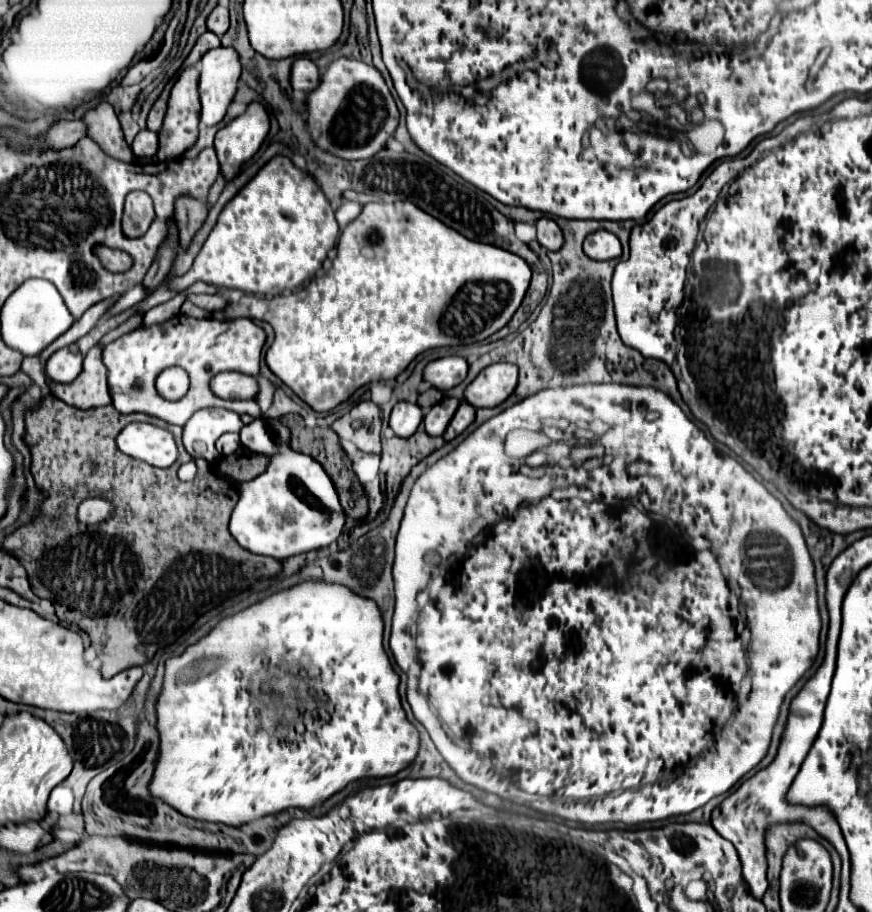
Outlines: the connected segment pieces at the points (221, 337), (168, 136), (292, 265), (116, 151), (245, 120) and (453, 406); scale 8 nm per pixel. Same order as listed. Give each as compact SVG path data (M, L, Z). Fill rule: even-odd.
M181 314L173 316L171 320L165 320L163 324L155 324L149 328L141 326L135 332L121 336L117 342L111 342L103 352L103 364L107 366L113 406L121 414L143 412L177 426L183 426L193 412L209 406L221 406L237 414L261 418L261 410L255 400L221 400L209 390L209 382L215 374L225 370L237 370L243 374L257 376L263 344L265 344L263 328L255 326L249 318L197 320ZM169 366L181 366L183 370L187 370L191 378L191 388L187 396L177 402L167 402L155 390L155 378Z
M197 66L185 68L183 74L179 76L179 80L175 82L175 86L171 90L171 96L169 96L169 102L167 102L165 120L163 120L163 126L159 130L159 150L157 150L159 160L179 158L179 156L183 156L185 150L189 150L197 142L197 136L199 136L199 112L201 112L197 84L199 84Z
M275 156L223 208L193 268L181 278L173 278L173 286L181 290L203 280L219 288L277 296L313 278L337 238L339 226L333 208L313 176L299 170L287 156Z
M101 102L97 108L87 110L83 120L89 138L95 140L105 154L113 156L115 160L121 160L121 124L117 120L113 106Z
M251 102L245 114L231 120L215 136L221 172L231 180L241 166L259 150L269 132L269 114L261 102Z
M443 398L439 404L435 404L423 418L425 432L429 432L429 436L443 436L447 424L457 412L457 406L459 406L457 398Z

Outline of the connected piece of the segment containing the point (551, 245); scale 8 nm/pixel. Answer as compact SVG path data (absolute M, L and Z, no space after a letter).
M541 218L537 220L537 240L543 248L547 250L557 250L563 244L563 234L559 230L559 226L551 220L551 218Z

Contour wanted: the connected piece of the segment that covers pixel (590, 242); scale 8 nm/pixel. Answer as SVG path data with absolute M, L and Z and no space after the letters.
M597 230L585 238L585 254L591 260L611 260L621 256L621 242L615 234L607 230Z

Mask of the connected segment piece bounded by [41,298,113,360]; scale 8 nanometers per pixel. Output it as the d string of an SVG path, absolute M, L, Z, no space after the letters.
M111 298L111 300L97 302L95 306L91 306L61 338L57 338L57 340L51 344L49 350L45 350L45 352L41 354L41 358L47 360L55 350L59 350L59 348L63 348L63 346L67 346L67 344L73 344L73 342L77 342L81 336L85 336L85 334L97 324L97 320L99 320L101 316L105 316L105 312L107 312L107 308L109 308L111 302L113 302L113 298Z

